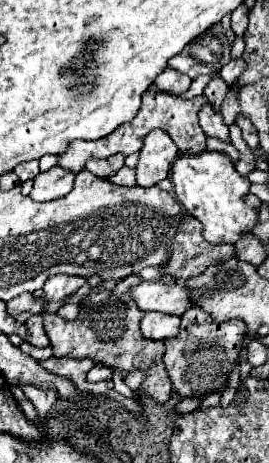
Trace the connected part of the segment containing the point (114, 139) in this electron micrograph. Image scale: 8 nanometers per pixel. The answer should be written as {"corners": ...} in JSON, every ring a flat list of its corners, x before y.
{"corners":[[146,91,142,95,142,107,140,107,138,115,130,123,120,125,114,133,110,133,110,135,106,135,102,139,96,139,96,141,72,141,68,145,68,149,58,155,58,163,56,165,60,165,60,167,72,171,74,175,78,175,80,171,84,171,88,159,104,159,104,157,110,157,114,153,130,155,130,153,140,151,144,137,154,129,166,131,172,137,172,141,176,143,176,147,180,149,180,153,184,153,184,155,202,153,202,151,206,151,206,135,204,135,202,127,198,125,198,109,206,101,208,99,204,95,198,95,198,97,190,99,190,101,186,101,182,97,168,95,168,93,162,93,162,91,158,91,158,93]]}

